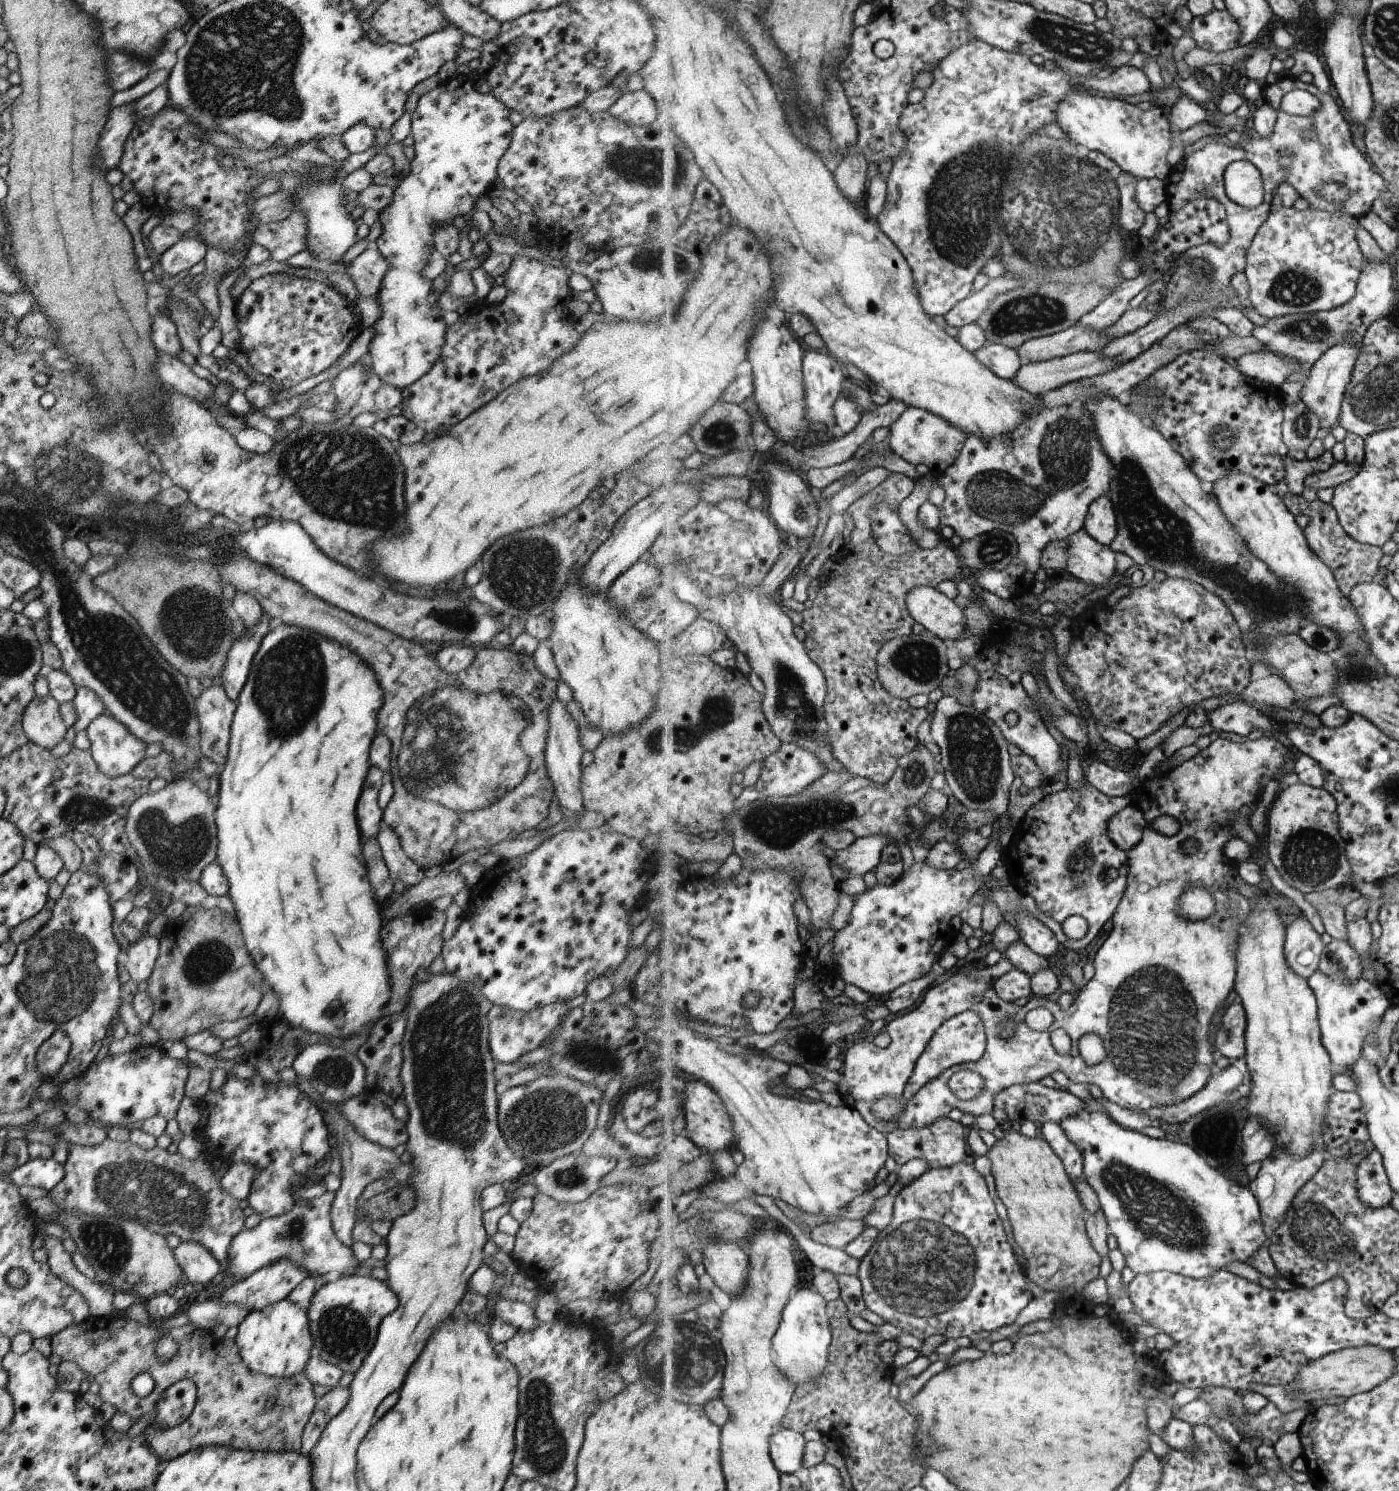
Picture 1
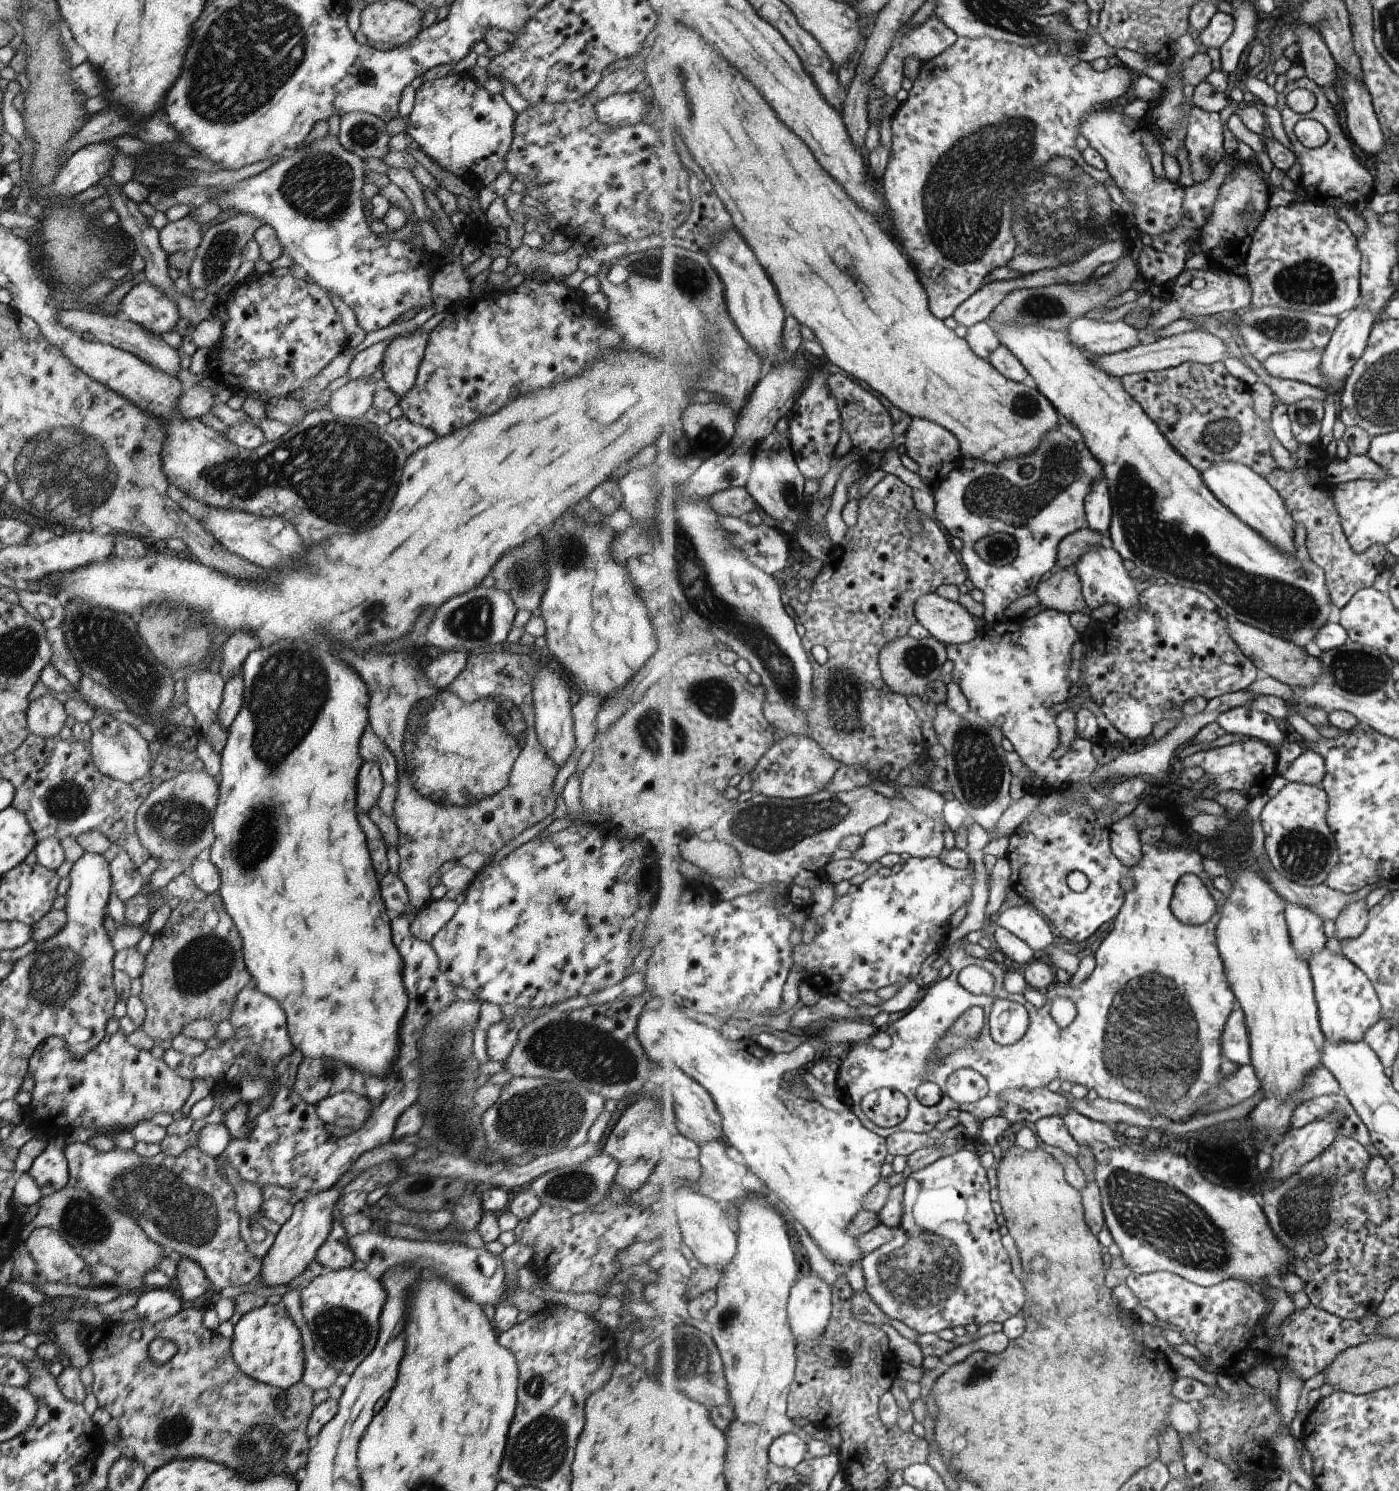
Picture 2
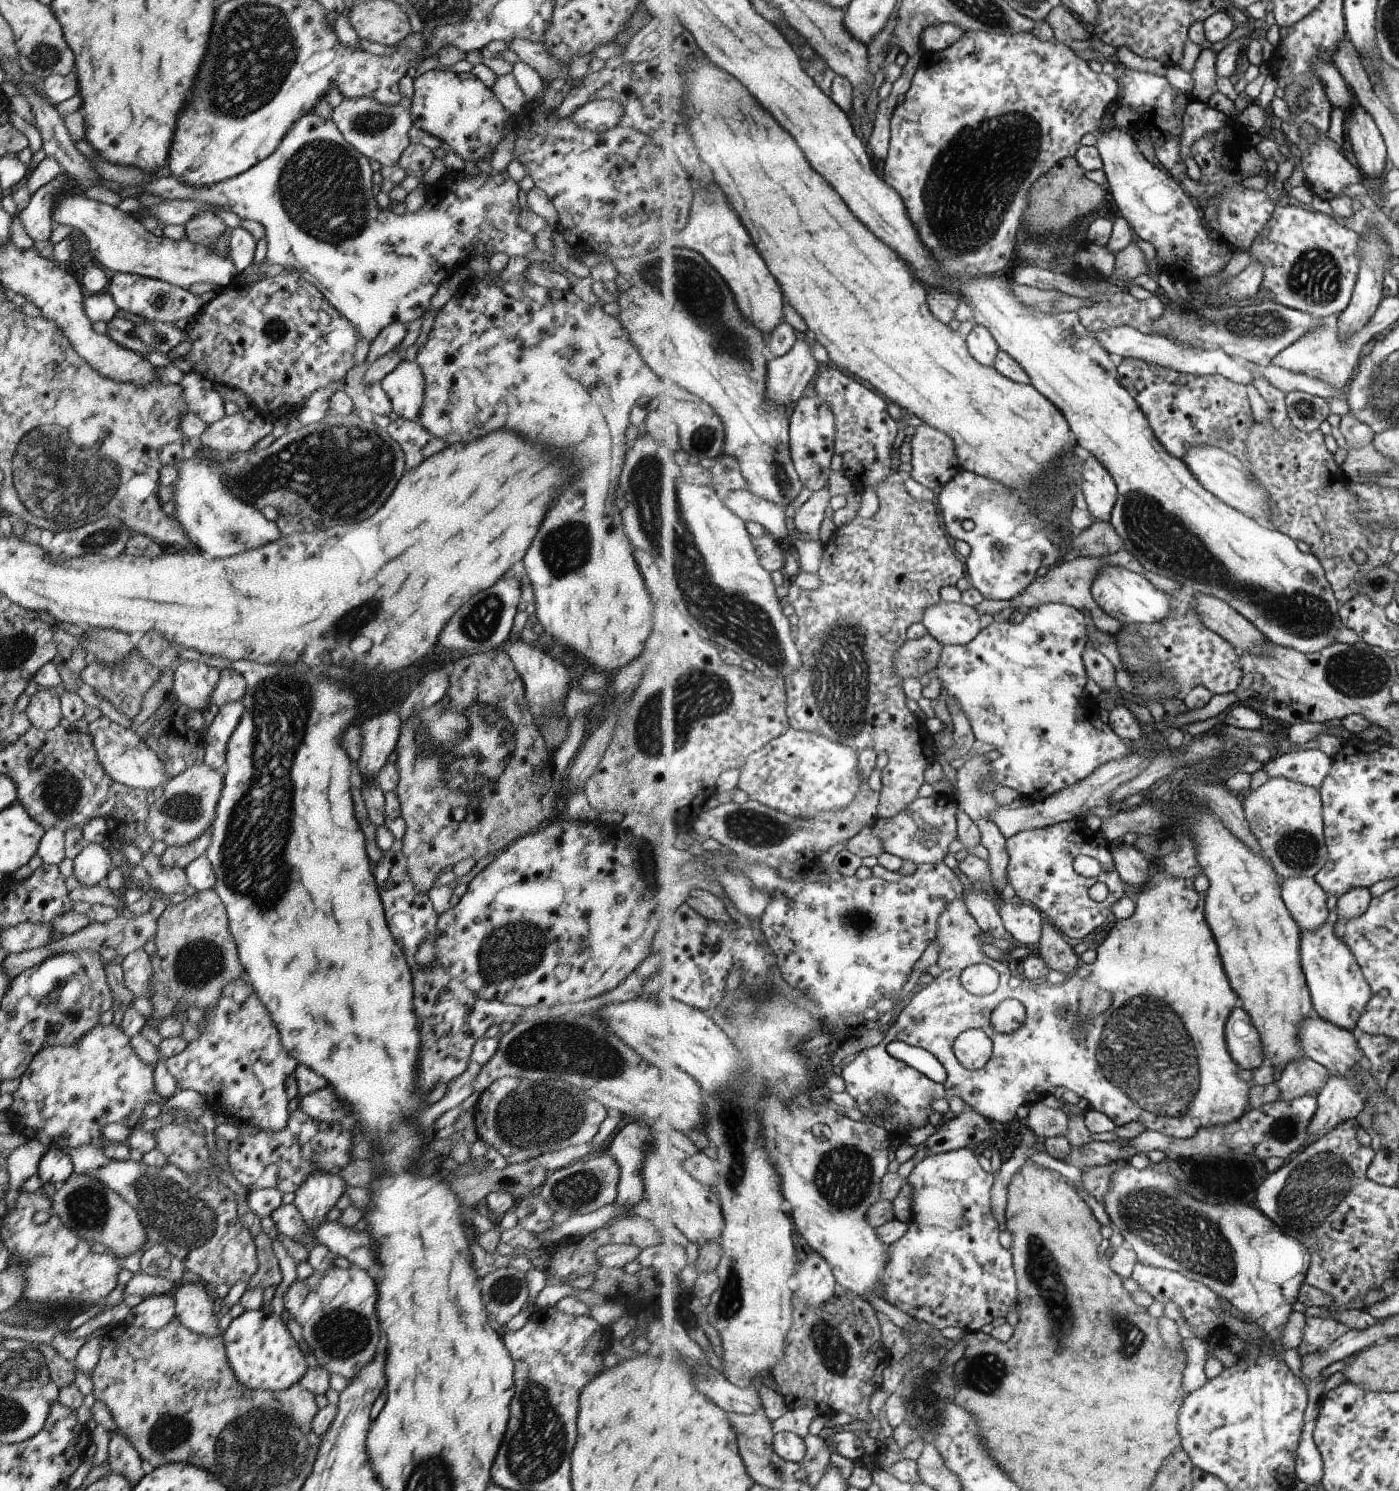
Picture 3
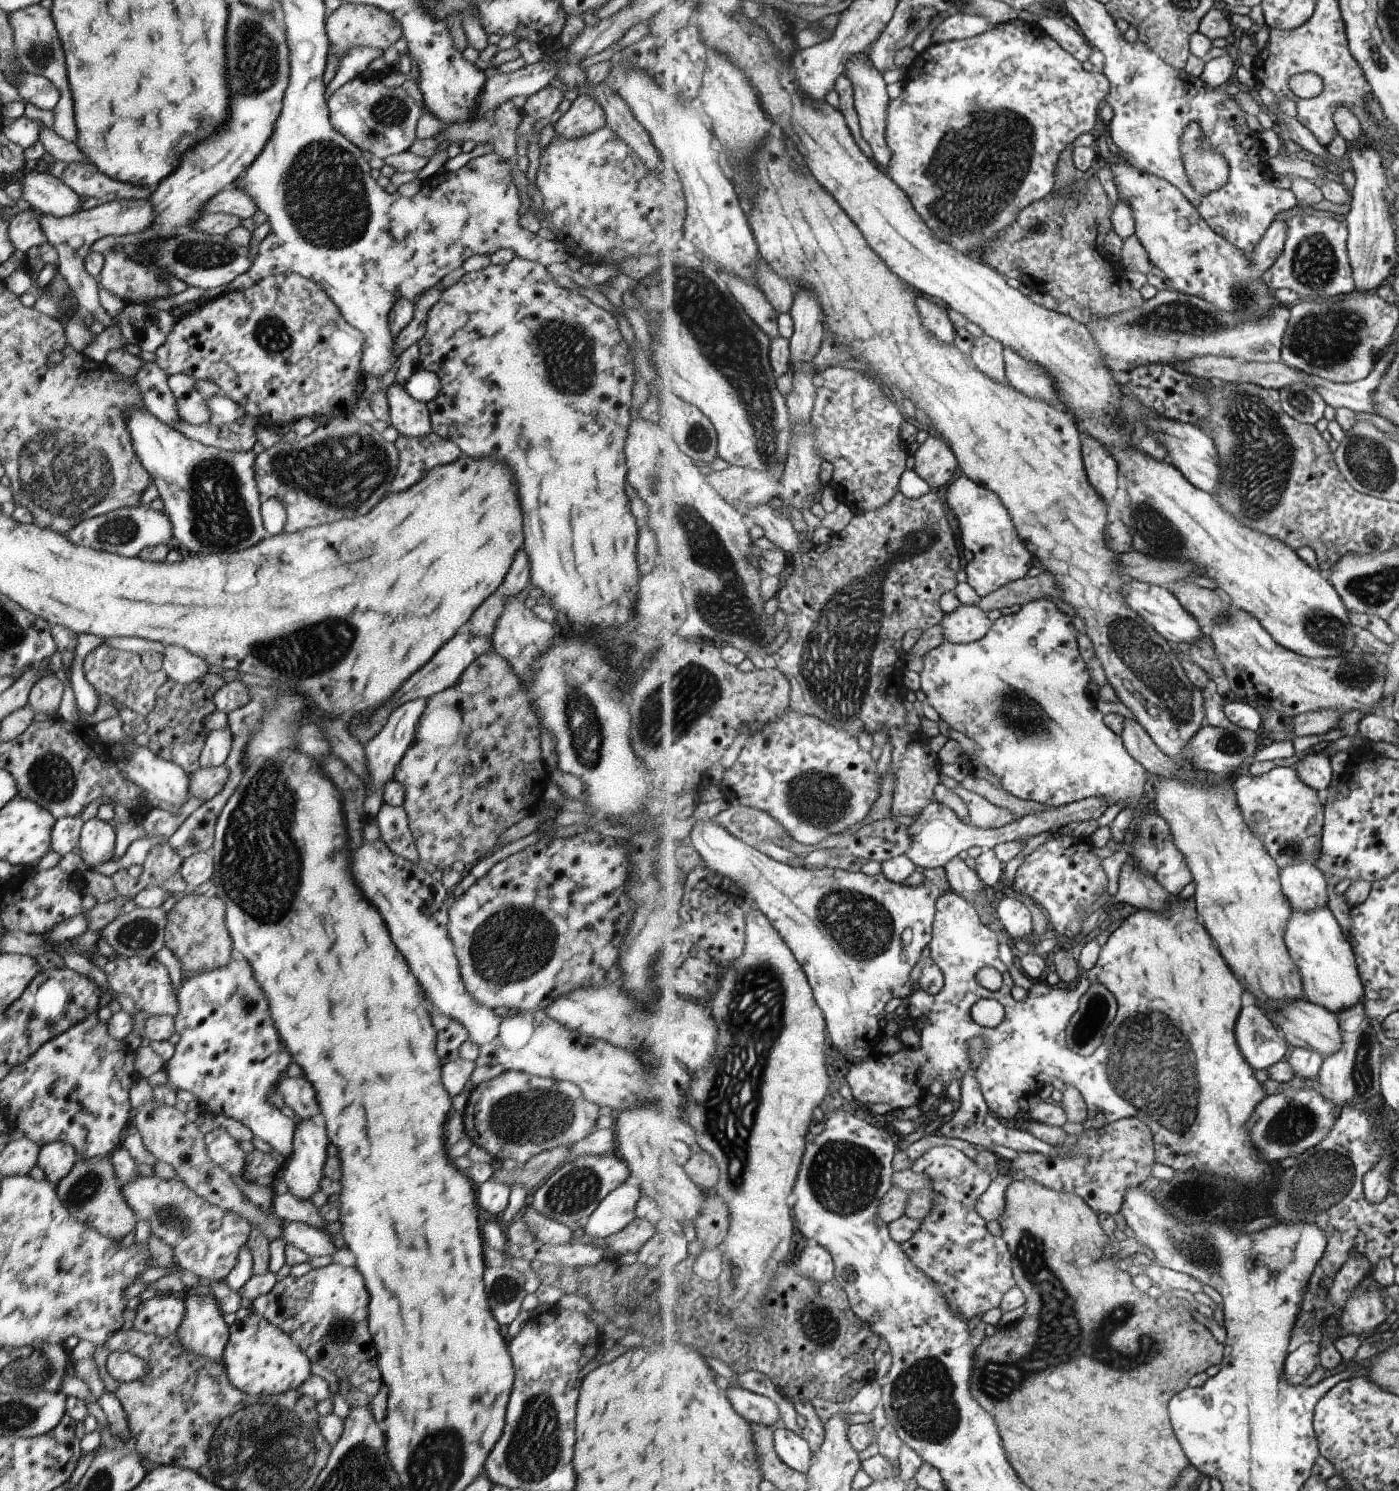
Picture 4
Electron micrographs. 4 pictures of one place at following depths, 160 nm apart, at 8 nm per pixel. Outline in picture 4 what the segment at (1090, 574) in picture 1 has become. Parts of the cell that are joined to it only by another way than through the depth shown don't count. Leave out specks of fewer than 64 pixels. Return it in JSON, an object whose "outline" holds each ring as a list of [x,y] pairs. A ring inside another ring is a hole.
{"outline":[[[1127,576],[1125,588],[1126,603],[1139,613],[1159,634],[1172,644],[1194,643],[1201,639],[1203,627],[1199,621],[1181,604],[1168,586],[1149,584]]]}

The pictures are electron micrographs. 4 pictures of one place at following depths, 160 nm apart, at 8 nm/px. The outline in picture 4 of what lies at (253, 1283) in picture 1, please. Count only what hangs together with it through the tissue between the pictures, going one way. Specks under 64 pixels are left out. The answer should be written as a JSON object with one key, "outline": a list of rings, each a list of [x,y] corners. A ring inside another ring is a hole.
{"outline":[[[295,1119],[290,1160],[285,1164],[283,1170],[284,1177],[282,1178],[290,1195],[304,1201],[309,1201],[311,1194],[321,1191],[319,1185],[320,1180],[325,1177],[323,1174],[323,1165],[327,1158],[325,1150],[327,1150],[328,1142],[326,1130],[323,1126],[316,1126],[309,1119]]]}

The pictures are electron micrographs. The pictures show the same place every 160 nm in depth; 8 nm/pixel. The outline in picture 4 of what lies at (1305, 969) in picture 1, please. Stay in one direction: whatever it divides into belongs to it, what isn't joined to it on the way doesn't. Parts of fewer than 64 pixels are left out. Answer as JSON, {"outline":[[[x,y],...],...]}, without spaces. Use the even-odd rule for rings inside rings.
{"outline":[[[1298,861],[1281,869],[1282,889],[1295,911],[1316,911],[1328,906],[1328,882],[1315,863]]]}

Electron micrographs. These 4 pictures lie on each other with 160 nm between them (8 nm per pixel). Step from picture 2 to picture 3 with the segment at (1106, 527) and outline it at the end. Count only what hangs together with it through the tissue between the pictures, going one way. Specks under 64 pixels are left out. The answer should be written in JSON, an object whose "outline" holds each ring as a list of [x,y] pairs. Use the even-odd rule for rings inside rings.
{"outline":[[[1093,454],[1084,464],[1084,484],[1082,486],[1082,505],[1092,516],[1101,521],[1111,520],[1113,506],[1117,502],[1117,486],[1114,476]]]}

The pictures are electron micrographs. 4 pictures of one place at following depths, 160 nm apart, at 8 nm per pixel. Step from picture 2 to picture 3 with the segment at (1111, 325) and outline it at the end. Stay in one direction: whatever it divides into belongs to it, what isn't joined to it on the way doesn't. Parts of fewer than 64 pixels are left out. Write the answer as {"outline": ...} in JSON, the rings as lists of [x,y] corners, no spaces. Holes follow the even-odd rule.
{"outline":[[[1115,325],[1108,329],[1091,332],[1102,344],[1102,347],[1111,354],[1119,354],[1124,358],[1135,358],[1147,361],[1149,364],[1164,366],[1178,370],[1179,372],[1194,375],[1218,375],[1222,374],[1229,380],[1249,386],[1257,378],[1243,366],[1238,358],[1231,360],[1229,353],[1224,349],[1203,350],[1197,348],[1183,349],[1179,344],[1164,335],[1149,335],[1129,325]]]}

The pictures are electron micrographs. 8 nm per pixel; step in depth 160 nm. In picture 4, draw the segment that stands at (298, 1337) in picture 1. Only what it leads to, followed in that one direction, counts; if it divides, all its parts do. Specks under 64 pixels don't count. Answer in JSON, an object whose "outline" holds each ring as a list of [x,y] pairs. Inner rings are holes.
{"outline":[[[252,1312],[228,1326],[228,1339],[221,1363],[226,1370],[228,1382],[245,1395],[267,1396],[297,1389],[310,1375],[309,1362],[290,1336],[260,1314]]]}

